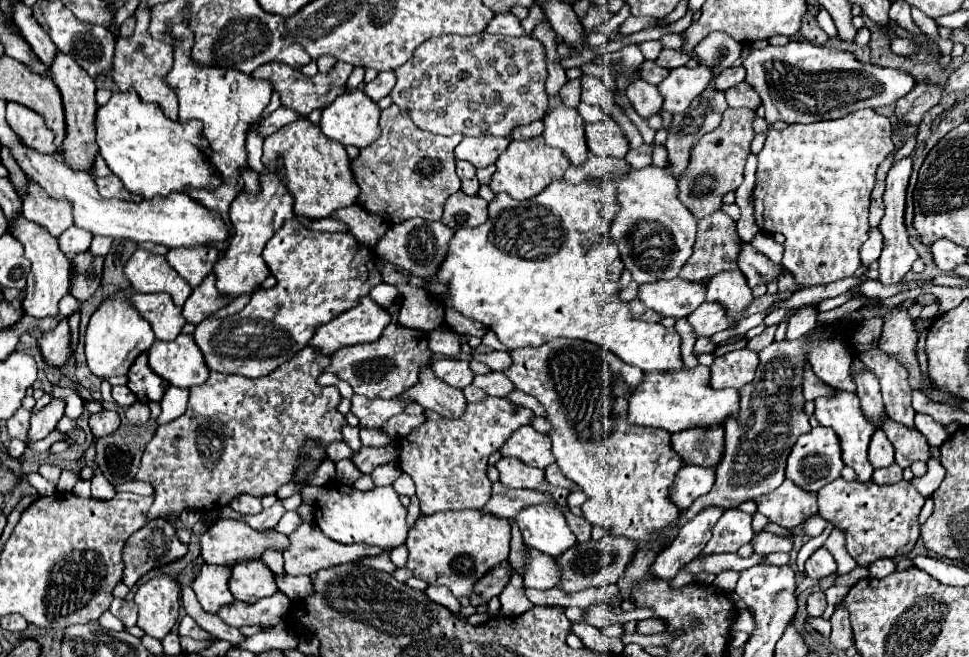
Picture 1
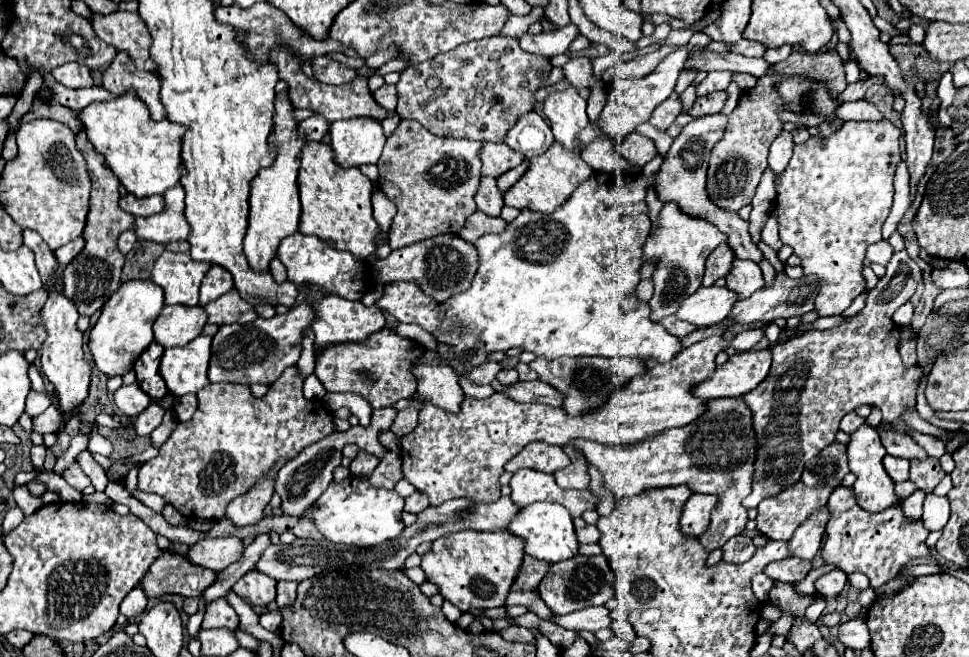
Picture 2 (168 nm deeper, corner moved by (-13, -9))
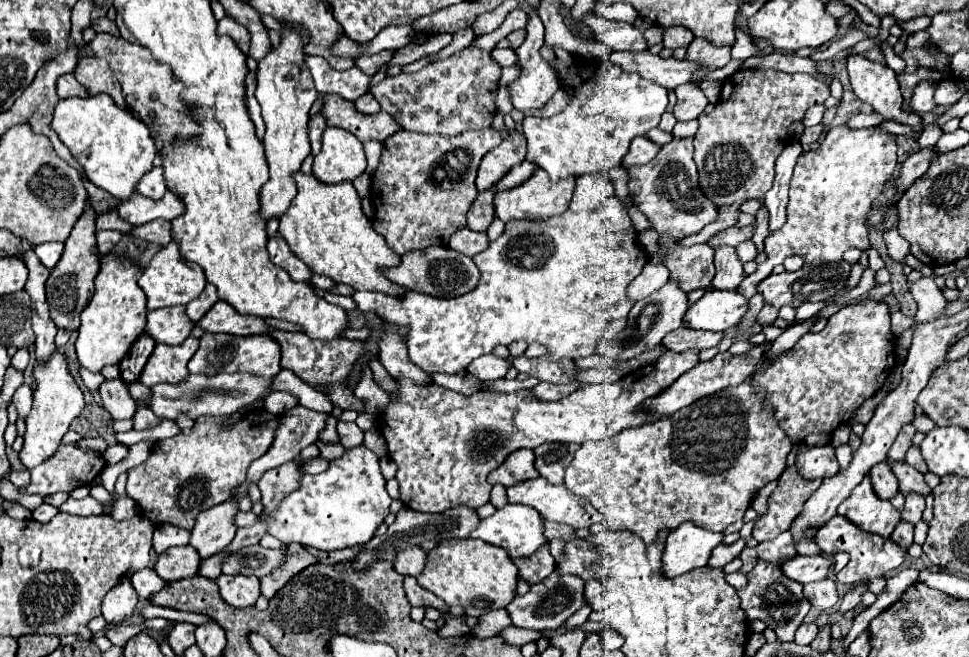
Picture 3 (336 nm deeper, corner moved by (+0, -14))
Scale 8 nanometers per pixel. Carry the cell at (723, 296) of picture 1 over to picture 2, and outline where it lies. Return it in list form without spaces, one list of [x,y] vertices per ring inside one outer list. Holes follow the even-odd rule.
[[[734,258],[732,270],[726,276],[726,286],[730,290],[734,290],[736,294],[740,294],[740,300],[750,298],[756,290],[760,290],[764,286],[760,266],[756,262],[750,262],[750,260]]]

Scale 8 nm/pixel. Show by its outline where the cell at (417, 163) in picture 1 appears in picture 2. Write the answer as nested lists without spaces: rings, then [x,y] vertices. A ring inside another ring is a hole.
[[[402,120],[394,134],[388,138],[384,152],[378,160],[380,168],[380,180],[378,188],[384,190],[384,194],[398,206],[398,212],[394,217],[389,231],[389,245],[392,250],[416,244],[420,240],[438,236],[438,234],[458,234],[464,226],[466,218],[476,210],[474,194],[480,186],[480,150],[482,142],[466,140],[466,138],[440,138],[430,134],[426,128],[422,128],[416,122]]]

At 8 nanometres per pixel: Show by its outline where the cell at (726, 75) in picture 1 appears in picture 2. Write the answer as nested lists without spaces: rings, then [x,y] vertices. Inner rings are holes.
[[[716,92],[716,94],[708,94],[702,98],[696,98],[694,106],[688,110],[690,116],[700,118],[700,116],[710,116],[710,114],[718,114],[726,102],[726,92]]]

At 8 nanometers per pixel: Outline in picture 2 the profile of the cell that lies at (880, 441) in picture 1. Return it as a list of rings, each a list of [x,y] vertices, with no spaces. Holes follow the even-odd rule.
[[[890,454],[884,456],[884,468],[888,472],[888,476],[894,482],[904,482],[908,480],[908,472],[910,472],[910,462],[904,462],[902,458],[892,458]]]

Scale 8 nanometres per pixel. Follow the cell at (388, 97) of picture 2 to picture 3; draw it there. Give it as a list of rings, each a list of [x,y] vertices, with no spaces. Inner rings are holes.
[[[369,91],[363,93],[363,95],[355,101],[355,109],[361,111],[361,113],[377,113],[377,111],[381,111],[379,103],[375,101],[375,97],[373,97]]]

